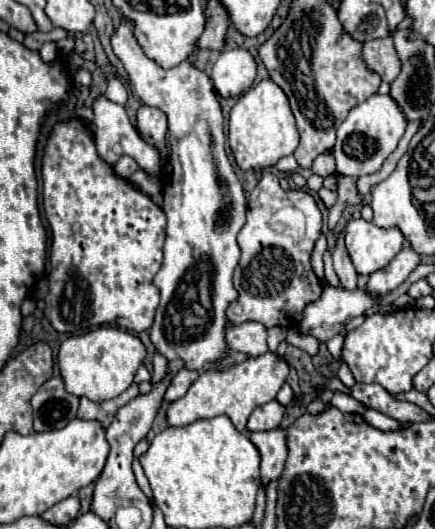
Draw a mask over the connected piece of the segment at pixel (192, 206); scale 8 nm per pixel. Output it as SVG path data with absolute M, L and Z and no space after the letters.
M121 17L119 25L111 33L111 47L129 75L133 93L145 105L157 107L167 115L169 147L171 147L169 159L161 173L163 199L165 199L163 211L167 215L167 239L165 239L165 249L163 249L165 251L163 265L153 279L155 287L161 293L161 301L155 311L151 341L155 349L167 361L181 359L185 369L205 371L209 367L219 367L219 363L229 353L229 347L225 341L225 327L227 327L225 313L231 301L235 301L237 297L235 287L233 287L233 273L235 273L235 265L239 263L239 253L241 253L237 247L237 233L241 231L245 223L247 199L225 153L223 115L221 115L221 107L219 107L211 79L187 61L165 71L161 65L157 65L143 53L141 45L135 41L133 29L135 29L135 23L127 21L127 17Z

